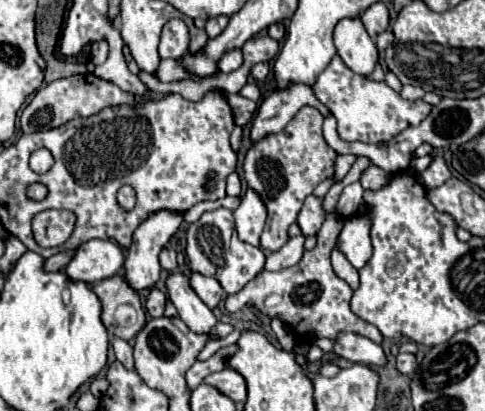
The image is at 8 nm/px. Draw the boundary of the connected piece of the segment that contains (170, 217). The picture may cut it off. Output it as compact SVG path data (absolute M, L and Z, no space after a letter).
M162 210L154 216L150 216L148 220L144 220L136 232L134 232L134 240L132 240L132 246L128 248L128 258L124 262L124 280L126 284L140 292L140 290L146 290L146 288L154 288L154 284L158 282L160 278L160 264L158 264L158 254L160 250L168 244L168 240L172 238L172 234L178 230L178 226L182 224L184 216L180 212L170 212L170 210Z

